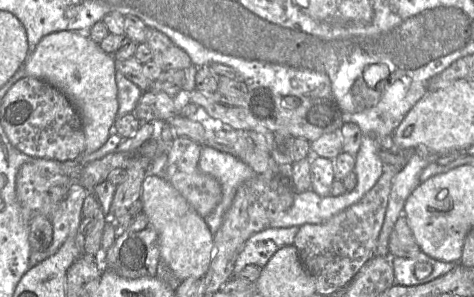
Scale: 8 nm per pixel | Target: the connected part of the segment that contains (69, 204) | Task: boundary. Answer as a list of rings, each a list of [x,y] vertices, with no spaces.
[[[73,183],[67,197],[51,220],[53,227],[51,245],[44,251],[31,251],[29,257],[30,268],[55,254],[70,236],[76,236],[82,255],[84,255],[83,245],[85,236],[79,232],[79,227],[83,218],[83,202],[87,194],[88,191],[83,186],[79,183]]]

